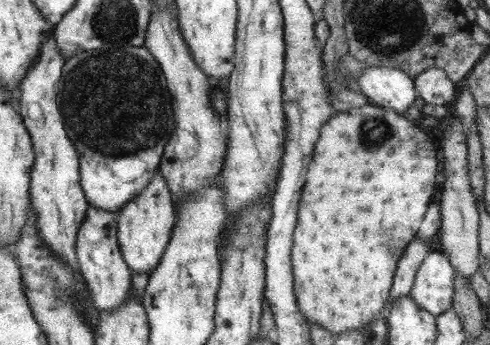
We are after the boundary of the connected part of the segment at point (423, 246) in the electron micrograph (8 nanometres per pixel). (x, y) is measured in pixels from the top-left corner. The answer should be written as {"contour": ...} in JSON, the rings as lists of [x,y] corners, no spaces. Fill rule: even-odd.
{"contour":[[[416,234],[410,244],[406,246],[402,258],[397,263],[397,269],[393,278],[390,289],[390,298],[387,300],[386,306],[382,311],[382,316],[387,318],[390,314],[390,307],[395,298],[406,296],[415,281],[416,272],[420,268],[426,256],[436,248],[431,242],[422,242],[421,238]]]}

